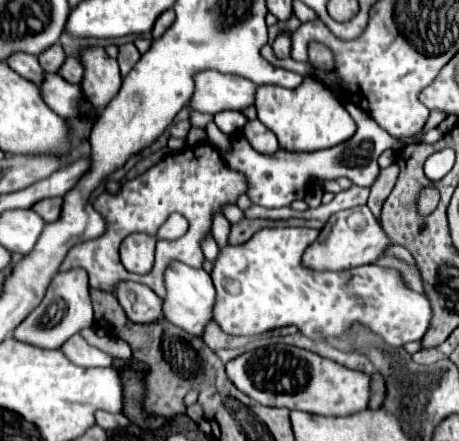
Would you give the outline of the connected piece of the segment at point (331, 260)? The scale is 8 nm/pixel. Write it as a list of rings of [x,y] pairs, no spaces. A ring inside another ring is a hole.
[[[367,205],[355,207],[351,211],[355,211],[355,213],[347,215],[347,219],[342,219],[345,216],[341,211],[329,218],[323,227],[323,231],[321,231],[321,237],[319,237],[323,243],[313,243],[303,255],[303,263],[307,267],[339,271],[339,269],[351,269],[351,267],[359,267],[359,265],[369,265],[369,263],[375,263],[379,257],[383,257],[385,251],[393,245],[391,239],[387,237],[387,233],[383,231],[383,227],[379,225],[379,221],[375,219],[375,215],[369,211]]]

